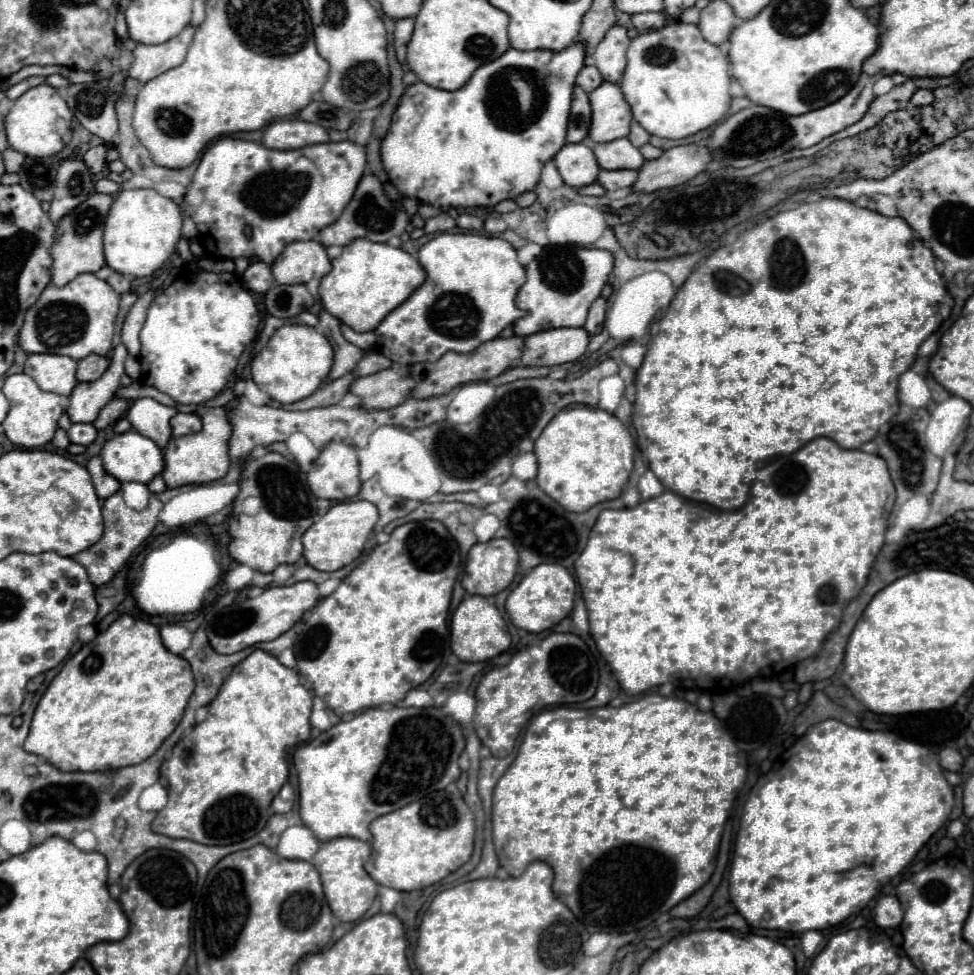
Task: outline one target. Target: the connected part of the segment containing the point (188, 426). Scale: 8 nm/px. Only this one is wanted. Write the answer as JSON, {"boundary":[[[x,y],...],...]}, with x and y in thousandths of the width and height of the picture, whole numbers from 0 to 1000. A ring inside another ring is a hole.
{"boundary":[[[183,424],[183,426],[177,430],[177,446],[179,446],[179,448],[203,444],[203,442],[207,442],[207,430],[205,430],[201,424],[197,424],[197,426]]]}

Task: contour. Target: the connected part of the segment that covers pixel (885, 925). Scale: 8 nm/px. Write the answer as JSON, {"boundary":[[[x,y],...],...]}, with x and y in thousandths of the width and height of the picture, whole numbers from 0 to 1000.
{"boundary":[[[918,918],[903,920],[897,930],[897,945],[903,953],[916,953],[926,947],[928,934],[924,930],[924,924]]]}

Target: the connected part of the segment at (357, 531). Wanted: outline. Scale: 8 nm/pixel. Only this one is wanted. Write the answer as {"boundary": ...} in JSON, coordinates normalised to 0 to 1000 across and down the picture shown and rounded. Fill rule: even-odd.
{"boundary":[[[353,514],[341,518],[312,549],[312,573],[326,586],[347,586],[361,577],[374,563],[384,538],[388,534],[388,522],[380,514]]]}

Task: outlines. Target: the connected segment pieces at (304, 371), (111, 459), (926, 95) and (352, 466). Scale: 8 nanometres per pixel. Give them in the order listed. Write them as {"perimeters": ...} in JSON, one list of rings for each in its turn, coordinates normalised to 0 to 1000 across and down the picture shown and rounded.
{"perimeters":[[[[290,333],[277,346],[273,356],[259,370],[259,389],[261,393],[275,403],[279,411],[302,413],[320,405],[329,393],[335,389],[341,376],[343,360],[337,348],[322,335],[316,333]]],[[[131,442],[111,450],[103,463],[109,485],[121,493],[154,495],[168,481],[164,458],[142,442]]],[[[943,91],[938,97],[936,97],[936,106],[940,110],[951,110],[951,108],[957,108],[959,106],[959,95],[955,91]]],[[[341,452],[329,463],[314,491],[324,510],[339,514],[363,510],[370,504],[366,461],[357,454]]]]}

